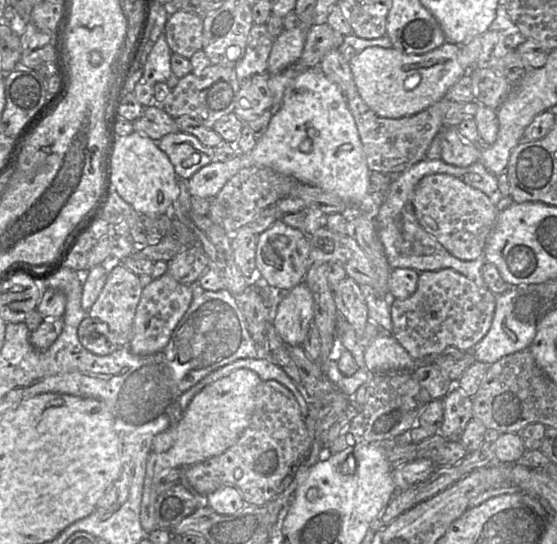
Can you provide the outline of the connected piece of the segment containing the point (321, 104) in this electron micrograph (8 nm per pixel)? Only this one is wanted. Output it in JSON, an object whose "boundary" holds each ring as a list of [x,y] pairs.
{"boundary":[[[319,67],[306,68],[299,76],[297,76],[288,85],[288,87],[286,88],[284,92],[284,96],[283,96],[280,108],[273,114],[266,132],[257,140],[255,147],[250,152],[238,153],[231,160],[224,161],[224,162],[219,162],[219,161],[211,162],[210,164],[202,167],[187,181],[188,190],[191,196],[198,196],[204,199],[211,200],[220,192],[220,190],[224,187],[224,185],[236,173],[238,173],[241,169],[248,168],[248,167],[270,168],[277,173],[284,174],[284,175],[287,175],[287,176],[290,176],[296,179],[299,183],[319,187],[323,189],[324,191],[327,191],[327,192],[330,192],[330,193],[333,193],[339,196],[348,204],[347,209],[341,214],[343,214],[349,222],[353,222],[353,219],[355,219],[360,214],[366,214],[366,215],[372,216],[373,219],[375,219],[378,214],[379,208],[382,205],[381,203],[381,200],[383,198],[382,196],[385,193],[385,192],[375,192],[375,190],[373,189],[370,183],[370,172],[371,171],[369,170],[368,165],[367,165],[366,156],[363,150],[363,145],[362,145],[362,142],[359,136],[359,132],[357,129],[355,119],[348,107],[344,94],[342,93],[339,86],[336,83],[329,80]]]}

